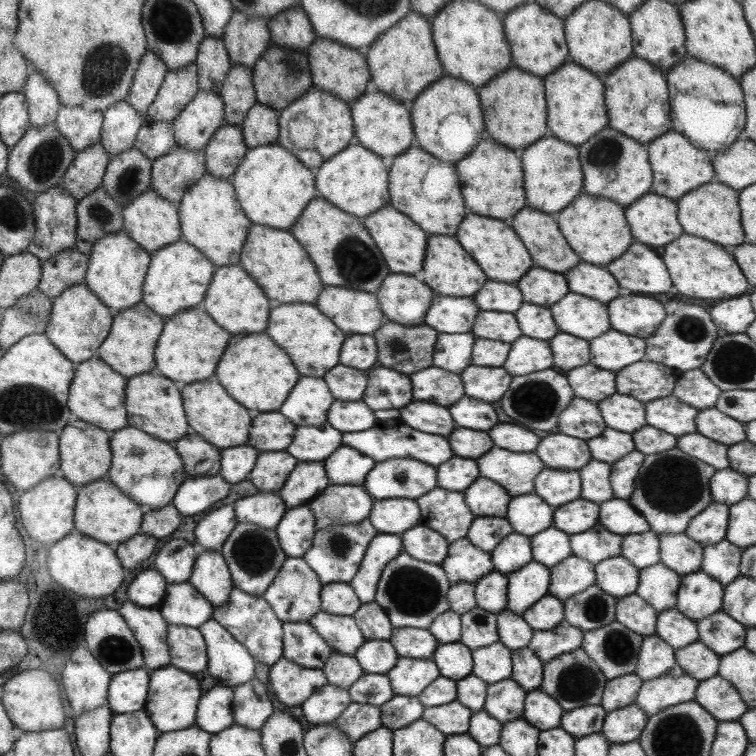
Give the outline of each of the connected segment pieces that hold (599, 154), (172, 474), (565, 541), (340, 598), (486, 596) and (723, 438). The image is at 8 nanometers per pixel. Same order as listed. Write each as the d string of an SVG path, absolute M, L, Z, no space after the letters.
M608 126L578 145L578 159L583 179L582 192L586 195L609 199L623 208L650 192L652 172L645 147L646 145Z
M127 425L125 428L113 431L109 440L109 448L111 449L111 464L105 478L111 481L127 498L145 510L159 510L169 505L179 485L190 477L185 472L181 457L172 444L163 442L138 428Z
M551 526L530 537L532 560L547 568L571 555L569 535Z
M348 583L322 585L320 591L320 611L332 615L352 616L360 602Z
M493 570L477 579L474 588L476 606L494 615L505 610L507 581L506 575Z
M704 408L695 416L694 422L697 433L709 440L717 440L719 444L729 446L745 440L743 426L715 408Z

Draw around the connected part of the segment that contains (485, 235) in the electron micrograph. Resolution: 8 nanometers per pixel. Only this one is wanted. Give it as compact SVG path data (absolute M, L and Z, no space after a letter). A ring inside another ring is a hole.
M467 212L457 230L455 240L461 244L465 252L471 254L471 259L485 274L488 280L515 284L533 266L533 260L521 240L515 235L507 221L492 219Z

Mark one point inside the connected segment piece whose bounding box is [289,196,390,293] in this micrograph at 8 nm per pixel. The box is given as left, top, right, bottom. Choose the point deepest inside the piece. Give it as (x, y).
(342, 252)

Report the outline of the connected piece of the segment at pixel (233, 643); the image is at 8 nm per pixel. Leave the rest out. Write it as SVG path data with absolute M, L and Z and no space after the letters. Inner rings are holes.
M206 620L196 629L206 644L206 672L217 684L233 688L255 676L254 665L257 662L245 646L237 642L216 620Z

